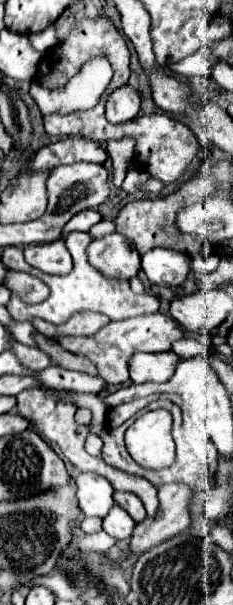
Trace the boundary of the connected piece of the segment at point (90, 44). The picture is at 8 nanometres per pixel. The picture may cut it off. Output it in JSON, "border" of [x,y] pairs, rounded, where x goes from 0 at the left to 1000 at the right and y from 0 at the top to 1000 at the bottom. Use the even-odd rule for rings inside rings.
{"border":[[[421,26],[412,33],[378,33],[378,30],[352,30],[326,53],[309,53],[292,60],[292,66],[275,73],[249,73],[232,79],[215,79],[189,93],[189,99],[172,102],[163,109],[163,126],[155,126],[155,136],[197,142],[197,145],[223,145],[223,149],[249,149],[249,145],[275,145],[292,129],[326,126],[352,112],[352,106],[403,93],[455,93],[472,102],[481,102],[481,112],[489,112],[489,129],[481,129],[481,149],[532,142],[532,136],[549,136],[549,126],[558,126],[558,112],[549,112],[549,102],[558,102],[558,86],[541,79],[541,69],[532,63],[506,56],[498,43],[446,30],[446,26]]]}

